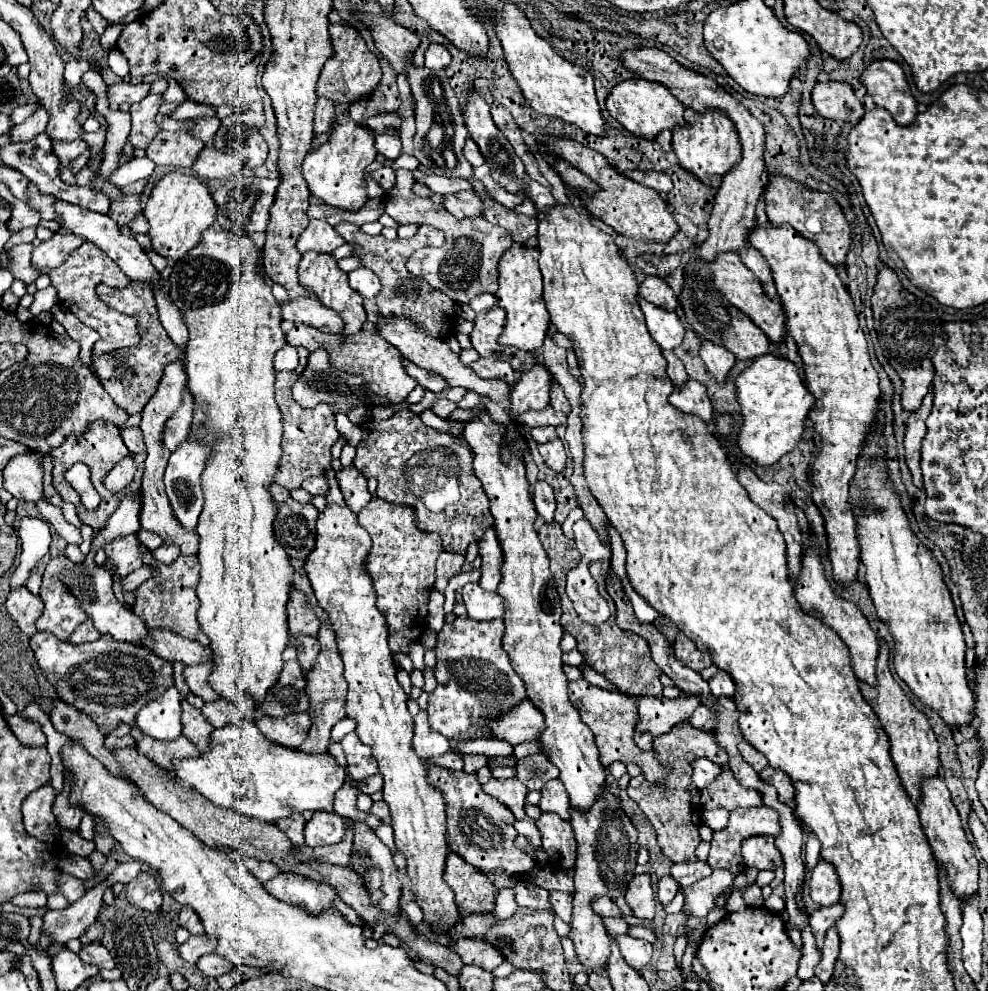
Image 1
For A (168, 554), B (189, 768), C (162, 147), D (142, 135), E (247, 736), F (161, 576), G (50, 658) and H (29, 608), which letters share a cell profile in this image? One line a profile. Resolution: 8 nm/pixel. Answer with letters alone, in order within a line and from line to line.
A
B E
C
D
F
G
H

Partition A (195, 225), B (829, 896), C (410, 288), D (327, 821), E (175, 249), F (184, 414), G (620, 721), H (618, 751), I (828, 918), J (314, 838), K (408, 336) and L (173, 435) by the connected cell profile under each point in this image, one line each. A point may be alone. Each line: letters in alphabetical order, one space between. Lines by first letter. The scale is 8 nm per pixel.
A E
B
C
D J
F L
G H
I
K

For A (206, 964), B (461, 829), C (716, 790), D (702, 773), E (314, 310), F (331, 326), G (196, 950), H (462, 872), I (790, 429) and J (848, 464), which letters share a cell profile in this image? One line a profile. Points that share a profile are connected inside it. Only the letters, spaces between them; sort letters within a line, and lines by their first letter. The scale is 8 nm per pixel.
A
B
C
D
E F
G
H
I
J

